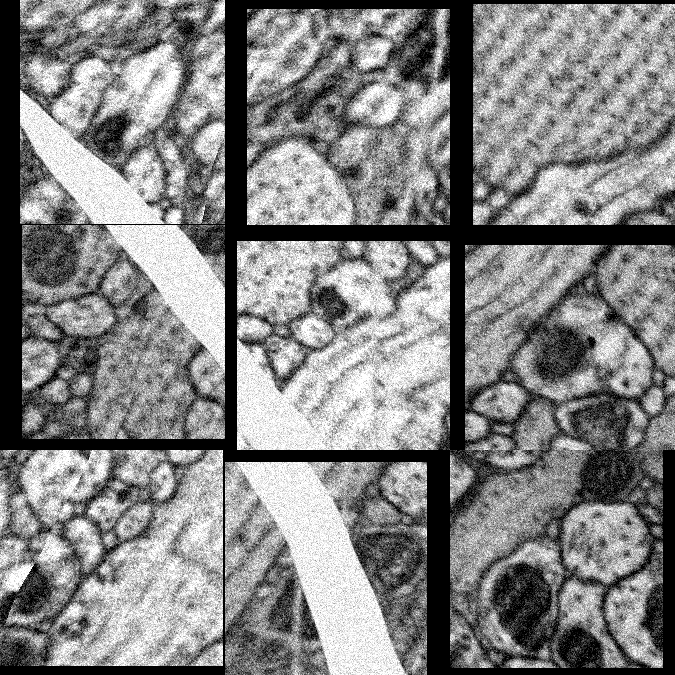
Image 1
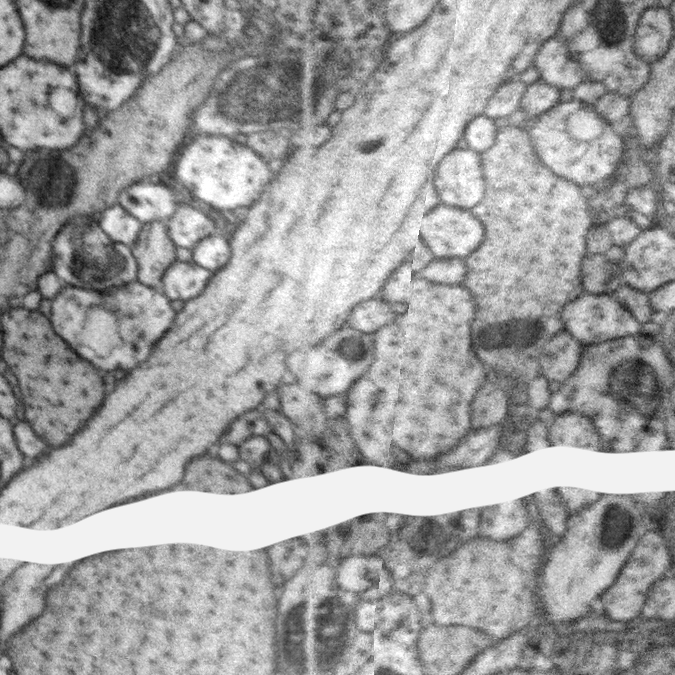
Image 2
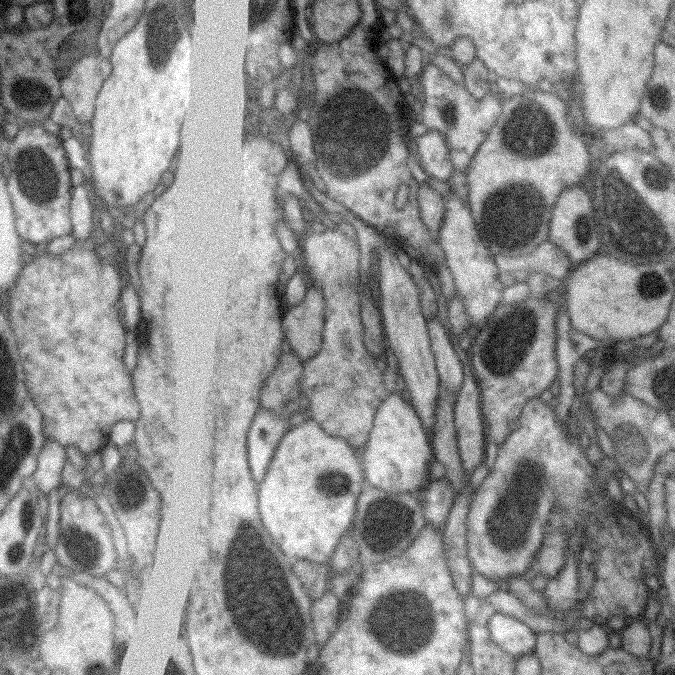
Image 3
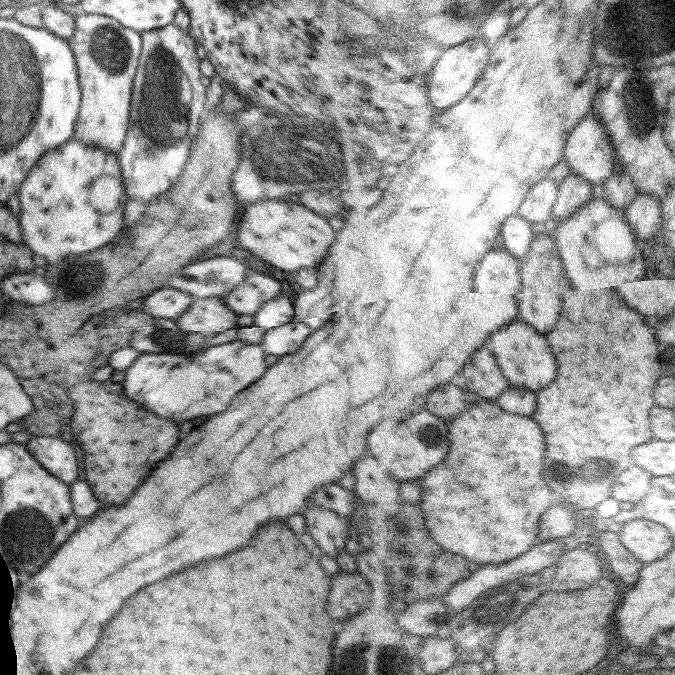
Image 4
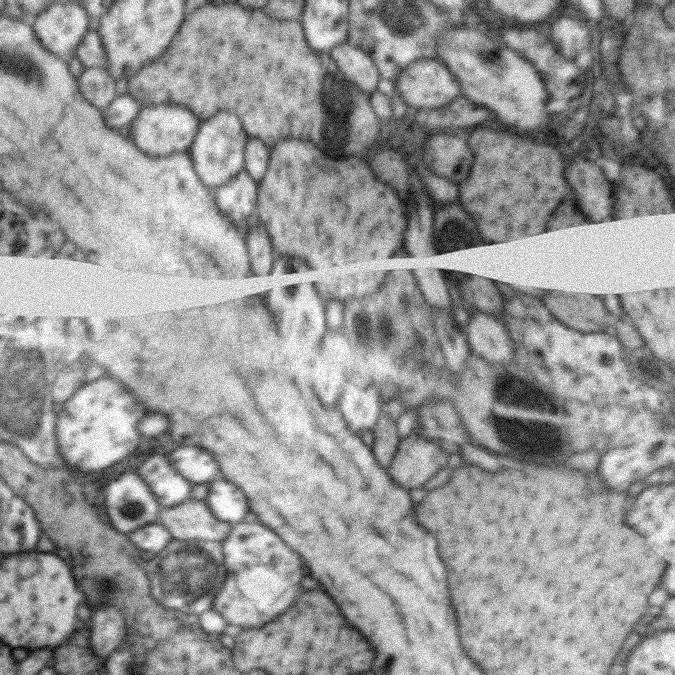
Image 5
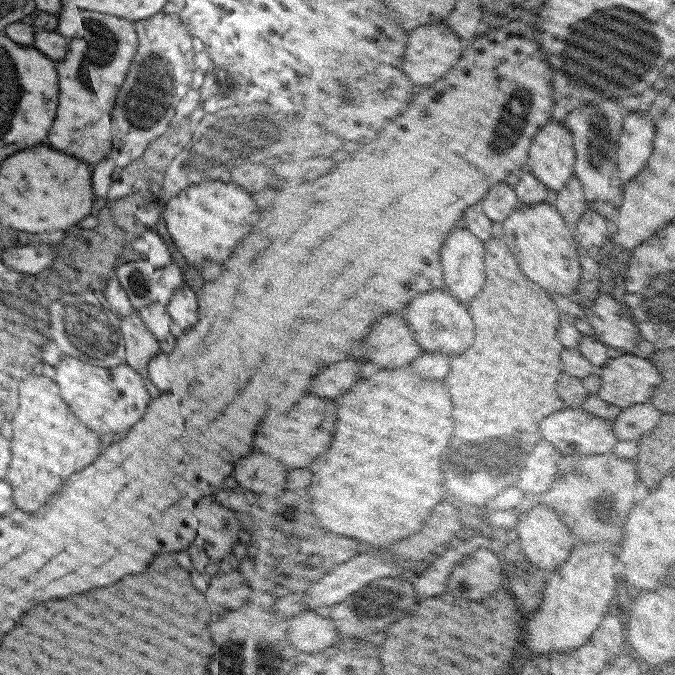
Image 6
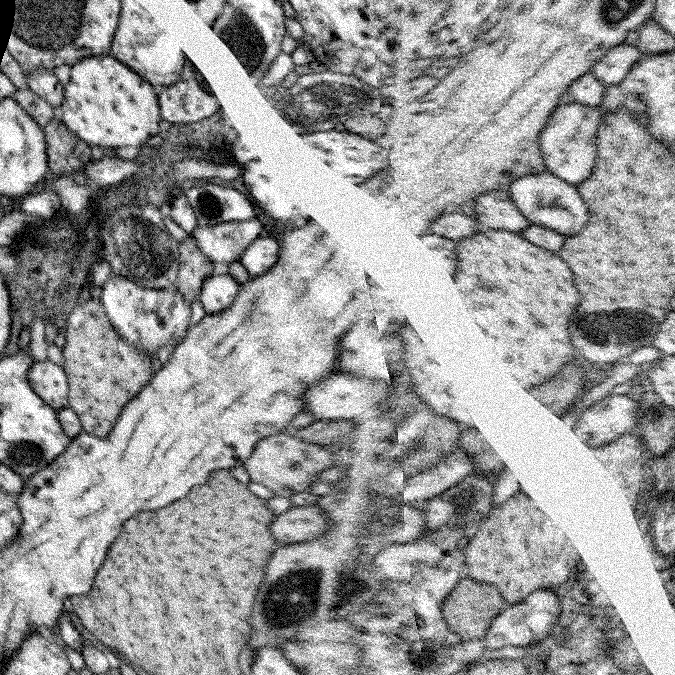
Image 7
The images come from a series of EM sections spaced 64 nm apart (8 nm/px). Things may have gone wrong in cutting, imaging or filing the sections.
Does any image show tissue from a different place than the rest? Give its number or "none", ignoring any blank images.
3

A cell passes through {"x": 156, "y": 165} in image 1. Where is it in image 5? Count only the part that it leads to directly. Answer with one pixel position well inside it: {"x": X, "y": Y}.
{"x": 429, "y": 82}

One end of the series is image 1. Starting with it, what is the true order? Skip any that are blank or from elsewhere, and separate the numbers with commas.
1, 2, 4, 5, 6, 7

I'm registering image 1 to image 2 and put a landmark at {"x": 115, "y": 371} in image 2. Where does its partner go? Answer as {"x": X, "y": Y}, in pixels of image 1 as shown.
{"x": 586, "y": 303}

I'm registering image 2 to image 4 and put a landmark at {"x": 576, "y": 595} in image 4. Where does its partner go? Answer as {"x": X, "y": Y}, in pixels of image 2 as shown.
{"x": 507, "y": 545}

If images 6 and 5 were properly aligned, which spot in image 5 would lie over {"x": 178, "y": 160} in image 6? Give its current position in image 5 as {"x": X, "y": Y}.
{"x": 32, "y": 459}

